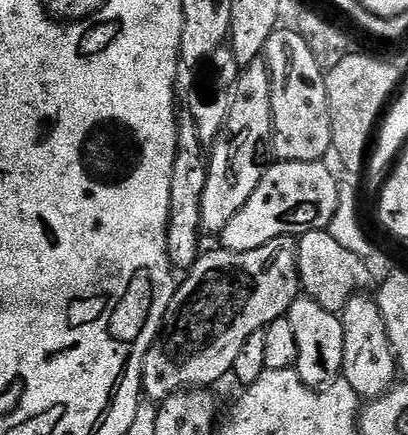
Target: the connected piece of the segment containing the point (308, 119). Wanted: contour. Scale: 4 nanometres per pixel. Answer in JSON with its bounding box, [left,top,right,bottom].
[264,28,332,162]

